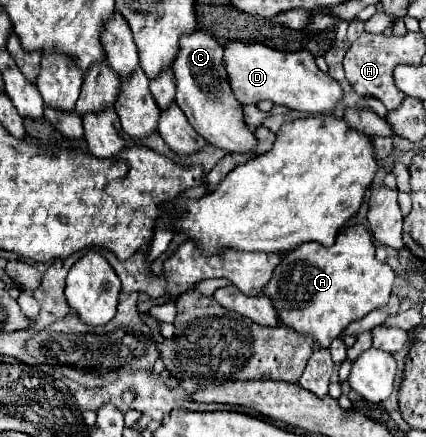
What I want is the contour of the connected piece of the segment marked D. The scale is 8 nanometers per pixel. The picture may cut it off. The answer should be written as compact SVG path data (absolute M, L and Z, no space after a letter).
M232 42L224 50L224 60L228 66L228 78L232 82L232 88L236 90L236 98L240 98L242 104L272 100L274 104L306 114L330 114L344 100L344 90L340 82L332 80L326 72L322 72L308 50L282 52L256 42Z

